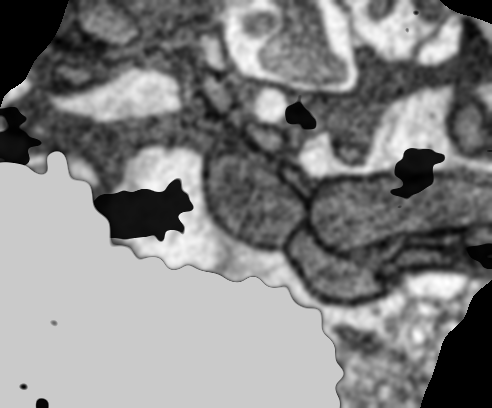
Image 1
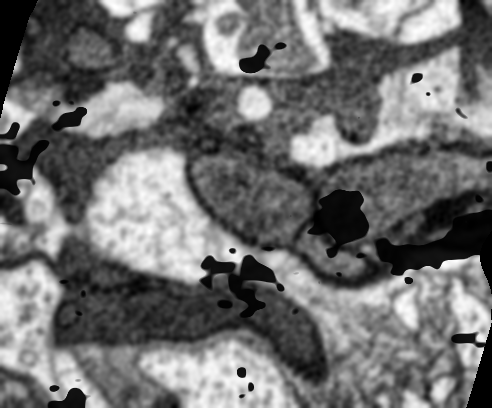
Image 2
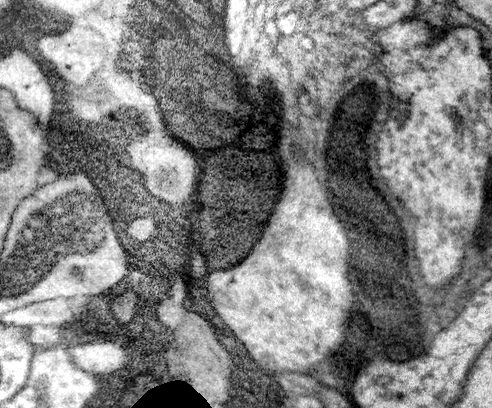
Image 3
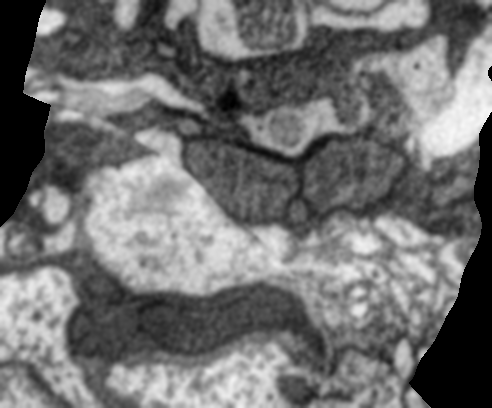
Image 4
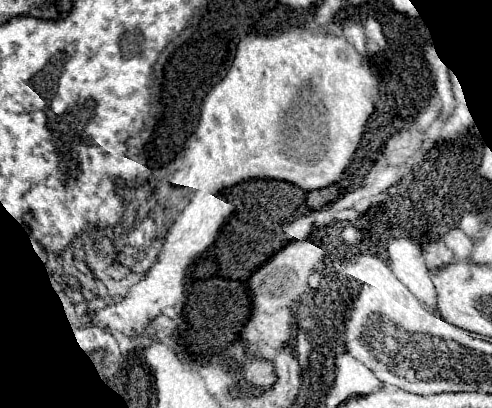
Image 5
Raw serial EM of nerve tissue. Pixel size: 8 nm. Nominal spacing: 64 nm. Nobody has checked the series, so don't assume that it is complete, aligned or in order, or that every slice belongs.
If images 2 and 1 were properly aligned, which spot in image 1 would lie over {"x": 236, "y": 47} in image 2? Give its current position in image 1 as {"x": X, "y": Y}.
{"x": 260, "y": 49}

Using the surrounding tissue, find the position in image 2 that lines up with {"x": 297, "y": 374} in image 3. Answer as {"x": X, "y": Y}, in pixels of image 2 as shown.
{"x": 73, "y": 201}

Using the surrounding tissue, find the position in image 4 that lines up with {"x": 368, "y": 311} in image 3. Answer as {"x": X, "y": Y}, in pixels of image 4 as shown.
{"x": 128, "y": 305}

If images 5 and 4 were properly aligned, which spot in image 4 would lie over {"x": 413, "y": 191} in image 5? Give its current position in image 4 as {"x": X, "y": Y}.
{"x": 122, "y": 63}

